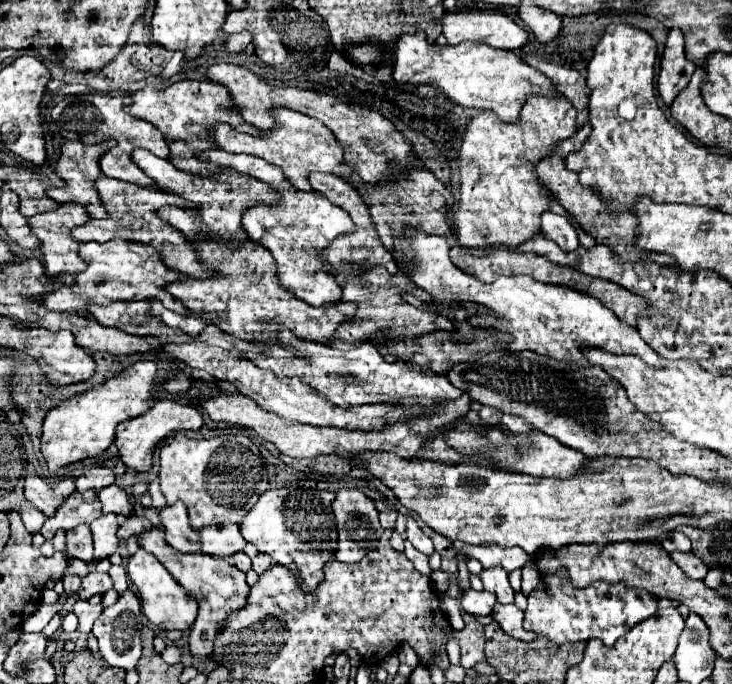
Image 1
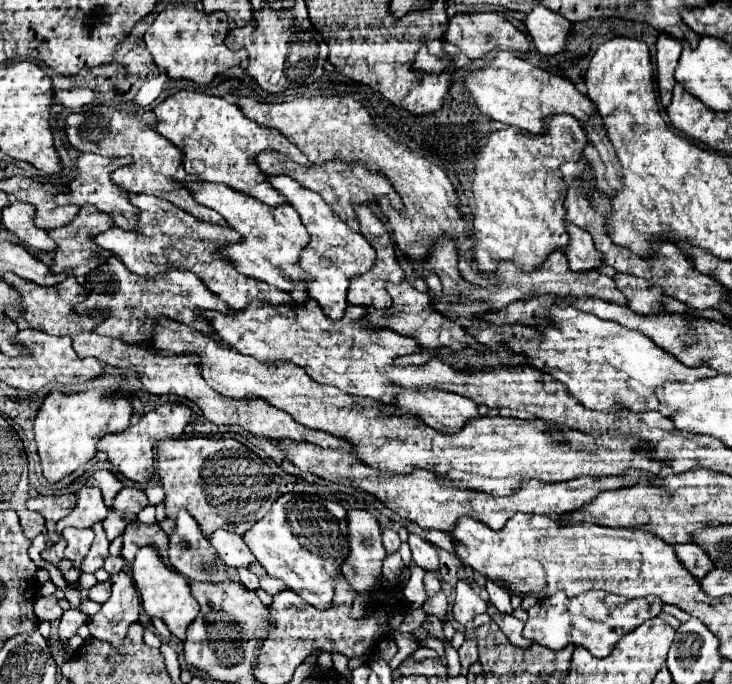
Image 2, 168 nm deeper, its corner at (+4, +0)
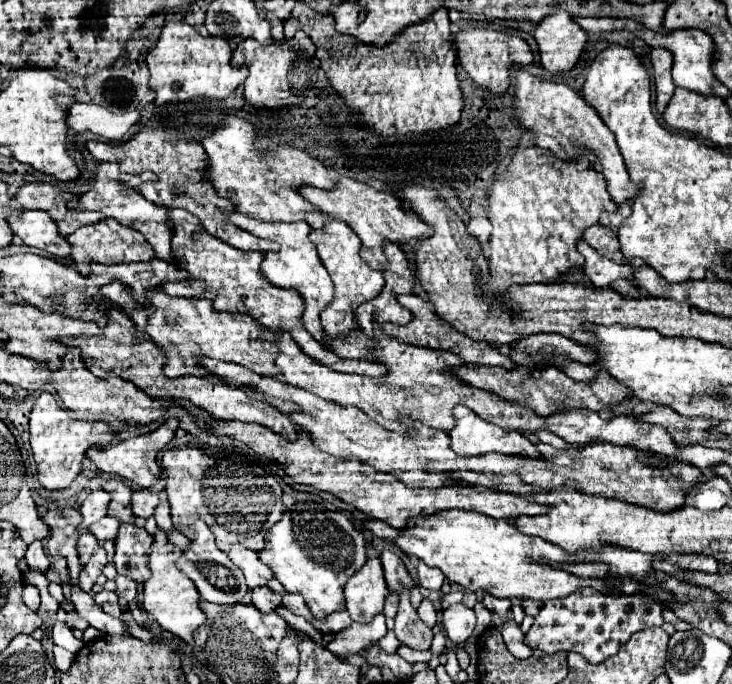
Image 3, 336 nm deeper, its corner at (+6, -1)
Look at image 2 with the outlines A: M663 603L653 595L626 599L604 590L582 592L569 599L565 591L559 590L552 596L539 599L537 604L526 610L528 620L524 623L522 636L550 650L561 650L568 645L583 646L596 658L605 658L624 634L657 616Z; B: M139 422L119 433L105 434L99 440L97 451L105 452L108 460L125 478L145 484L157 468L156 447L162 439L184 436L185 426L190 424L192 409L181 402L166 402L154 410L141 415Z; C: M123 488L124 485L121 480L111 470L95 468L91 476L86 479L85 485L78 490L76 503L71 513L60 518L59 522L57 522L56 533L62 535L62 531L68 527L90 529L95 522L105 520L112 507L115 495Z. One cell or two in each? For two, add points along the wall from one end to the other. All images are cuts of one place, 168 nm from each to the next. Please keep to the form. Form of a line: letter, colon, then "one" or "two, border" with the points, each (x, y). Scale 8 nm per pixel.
A: one
B: one
C: two, border (85, 485), (95, 486), (100, 491), (102, 500), (109, 509)

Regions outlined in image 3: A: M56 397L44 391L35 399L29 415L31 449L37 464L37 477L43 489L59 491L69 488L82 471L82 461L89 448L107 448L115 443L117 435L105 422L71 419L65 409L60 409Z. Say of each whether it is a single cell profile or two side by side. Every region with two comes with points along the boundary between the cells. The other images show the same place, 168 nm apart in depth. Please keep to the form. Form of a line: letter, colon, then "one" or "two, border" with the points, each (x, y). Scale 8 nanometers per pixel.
A: one

